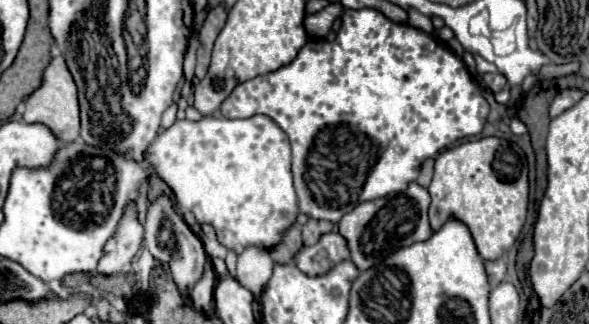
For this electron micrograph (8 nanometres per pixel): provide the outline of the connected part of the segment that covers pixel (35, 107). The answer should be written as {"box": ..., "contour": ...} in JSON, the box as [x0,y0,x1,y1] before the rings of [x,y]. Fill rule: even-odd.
{"box":[24,56,80,142],"contour":[[[56,56],[50,60],[42,74],[42,84],[38,90],[34,90],[26,98],[26,110],[24,110],[24,122],[30,124],[44,124],[48,126],[54,136],[60,142],[74,142],[80,136],[80,116],[78,116],[78,96],[76,96],[76,84],[64,64],[62,56]]]}

